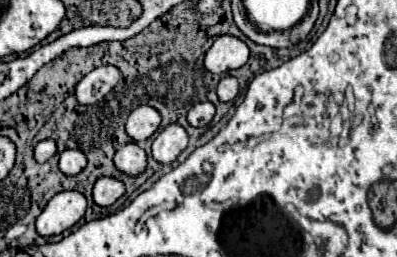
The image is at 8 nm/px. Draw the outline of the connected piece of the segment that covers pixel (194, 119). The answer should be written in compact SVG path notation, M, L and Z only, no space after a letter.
M203 101L203 103L197 103L189 109L187 121L193 127L205 127L213 119L213 115L215 115L215 105L211 101Z

